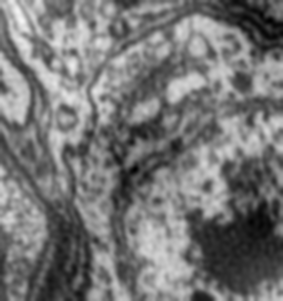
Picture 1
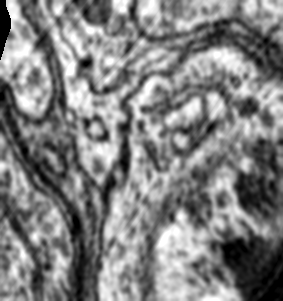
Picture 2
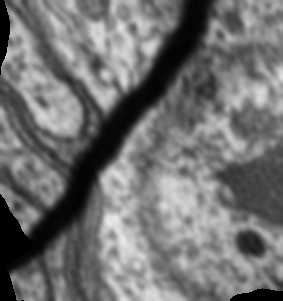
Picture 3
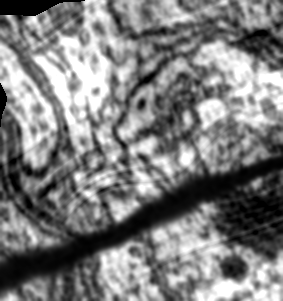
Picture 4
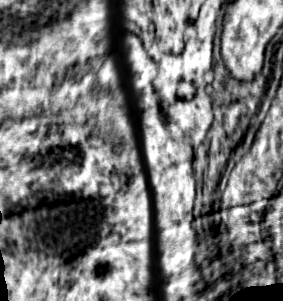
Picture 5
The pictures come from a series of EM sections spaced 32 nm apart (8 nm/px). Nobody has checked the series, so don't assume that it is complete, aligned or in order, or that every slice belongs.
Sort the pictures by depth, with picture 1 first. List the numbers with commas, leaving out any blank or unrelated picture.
1, 3, 4, 5, 2

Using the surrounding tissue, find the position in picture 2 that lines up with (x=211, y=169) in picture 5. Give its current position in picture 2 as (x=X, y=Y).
(x=83, y=207)

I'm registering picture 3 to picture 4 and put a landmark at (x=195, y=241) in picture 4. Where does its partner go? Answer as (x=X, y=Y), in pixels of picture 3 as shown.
(x=208, y=221)

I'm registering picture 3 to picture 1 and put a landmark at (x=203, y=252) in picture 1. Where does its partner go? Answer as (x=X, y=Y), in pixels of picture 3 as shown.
(x=233, y=191)

